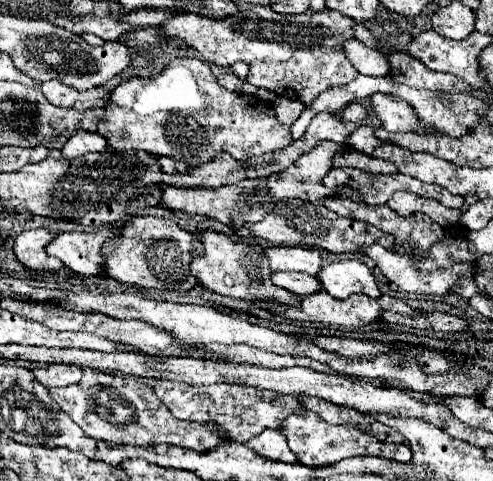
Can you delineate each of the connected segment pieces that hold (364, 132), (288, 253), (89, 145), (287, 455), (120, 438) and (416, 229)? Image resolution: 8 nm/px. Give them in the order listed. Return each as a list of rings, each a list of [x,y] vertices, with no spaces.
[[[360,126],[356,132],[350,134],[350,138],[346,140],[346,144],[352,146],[352,148],[356,148],[356,150],[360,150],[360,152],[364,152],[364,154],[372,154],[374,148],[378,148],[380,144],[386,144],[386,142],[374,138],[374,128]]]
[[[272,246],[266,248],[266,258],[270,260],[270,270],[298,270],[306,274],[318,274],[320,254],[318,250],[306,250],[300,246]]]
[[[76,132],[62,148],[62,156],[66,158],[78,158],[88,152],[104,152],[108,148],[106,138],[96,134],[96,132]]]
[[[264,430],[262,434],[254,436],[250,442],[246,442],[254,452],[278,460],[278,462],[296,462],[294,452],[286,444],[286,436],[280,430]]]
[[[84,368],[82,380],[78,384],[66,388],[52,388],[50,396],[56,400],[62,412],[66,412],[84,430],[86,436],[102,440],[106,444],[174,444],[204,452],[222,442],[222,434],[218,432],[218,428],[196,422],[182,422],[170,416],[170,410],[156,398],[154,390],[136,376],[106,374],[102,370]]]
[[[328,198],[326,202],[326,208],[334,210],[336,214],[340,216],[346,216],[346,218],[354,218],[354,220],[364,220],[364,222],[370,222],[372,226],[384,230],[384,232],[390,232],[396,236],[396,252],[392,254],[390,250],[386,250],[384,246],[380,244],[372,244],[368,248],[362,248],[364,254],[368,258],[372,258],[378,266],[380,266],[380,272],[390,280],[394,282],[400,290],[404,292],[414,292],[414,294],[436,294],[436,296],[444,296],[444,294],[450,294],[450,288],[458,282],[460,276],[464,274],[474,274],[474,266],[468,266],[468,264],[458,264],[458,266],[450,266],[450,268],[442,268],[442,270],[436,270],[436,272],[430,272],[430,274],[422,274],[414,268],[416,262],[420,262],[430,246],[434,242],[438,242],[442,238],[442,226],[436,224],[434,220],[430,220],[426,214],[412,214],[410,218],[402,218],[402,216],[396,216],[388,206],[368,206],[364,202],[354,202],[354,200],[348,200],[348,198]]]

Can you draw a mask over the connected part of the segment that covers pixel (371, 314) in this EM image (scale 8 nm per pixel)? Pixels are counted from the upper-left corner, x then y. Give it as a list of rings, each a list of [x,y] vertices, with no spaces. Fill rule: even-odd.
[[[320,290],[312,296],[306,296],[306,298],[300,298],[300,306],[298,308],[292,308],[292,306],[282,306],[282,304],[262,304],[264,308],[272,310],[272,312],[278,312],[290,320],[302,320],[302,322],[320,322],[320,324],[338,324],[338,326],[346,326],[346,328],[358,328],[358,326],[364,326],[364,324],[372,324],[372,322],[378,322],[382,320],[382,314],[386,310],[392,310],[392,312],[400,312],[400,314],[422,314],[420,310],[412,310],[408,304],[404,304],[402,300],[398,302],[396,298],[390,298],[390,296],[380,296],[376,300],[364,296],[364,294],[354,294],[346,300],[336,300],[332,298],[328,292]]]

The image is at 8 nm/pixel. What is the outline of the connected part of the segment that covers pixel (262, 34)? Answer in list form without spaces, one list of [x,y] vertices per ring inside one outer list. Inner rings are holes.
[[[254,6],[226,20],[206,20],[182,12],[164,20],[158,28],[166,38],[186,42],[218,68],[232,66],[238,60],[246,62],[250,68],[246,82],[278,96],[298,98],[302,104],[310,106],[324,90],[344,86],[356,78],[358,72],[342,50],[342,40],[352,38],[352,24],[350,18],[328,8],[322,12],[308,10],[304,14],[286,16],[274,12],[270,6]]]

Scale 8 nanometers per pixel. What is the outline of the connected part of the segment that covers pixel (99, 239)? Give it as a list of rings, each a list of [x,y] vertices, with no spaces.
[[[102,228],[94,234],[86,232],[58,232],[56,240],[46,248],[50,256],[60,258],[72,272],[80,276],[102,276],[104,254],[102,246],[106,240],[116,238],[120,230]]]

